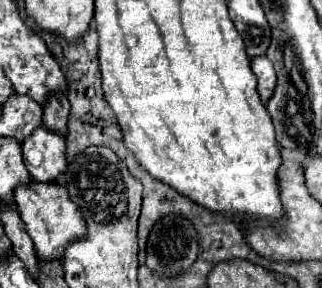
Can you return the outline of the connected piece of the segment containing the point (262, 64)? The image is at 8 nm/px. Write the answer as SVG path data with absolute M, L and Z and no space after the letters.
M254 57L252 59L252 71L258 77L258 93L260 99L266 103L270 101L270 97L274 95L274 85L276 85L276 73L274 73L274 65L270 65L268 57Z

